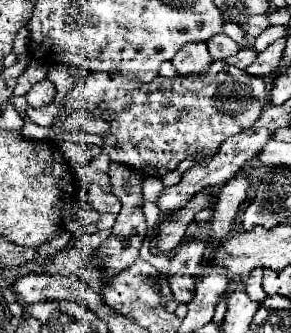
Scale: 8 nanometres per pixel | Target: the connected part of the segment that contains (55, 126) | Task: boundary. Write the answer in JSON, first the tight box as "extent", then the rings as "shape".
{"extent":[51,62,267,178],"shape":[[[212,62],[205,74],[175,76],[175,78],[157,76],[149,84],[141,84],[135,79],[125,78],[120,74],[113,76],[105,72],[94,72],[89,76],[88,79],[81,78],[73,90],[67,92],[63,100],[63,108],[55,118],[55,122],[51,124],[51,130],[63,134],[65,130],[59,124],[69,114],[91,112],[95,110],[95,106],[99,106],[99,103],[111,104],[109,108],[115,114],[115,120],[109,124],[109,134],[101,138],[103,152],[109,156],[111,162],[125,164],[143,176],[157,176],[157,178],[175,170],[179,162],[187,158],[211,158],[229,136],[253,128],[253,124],[259,120],[265,108],[265,98],[267,98],[265,82],[261,78],[251,76],[245,70],[239,70],[227,62]]]}

